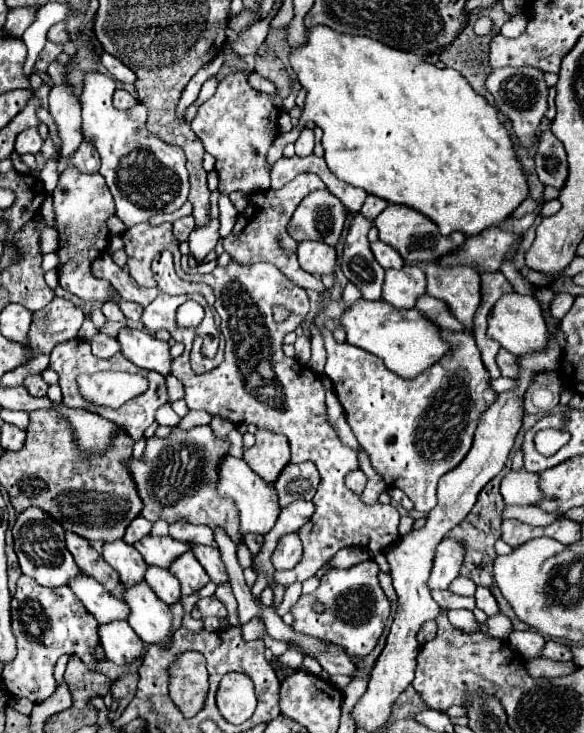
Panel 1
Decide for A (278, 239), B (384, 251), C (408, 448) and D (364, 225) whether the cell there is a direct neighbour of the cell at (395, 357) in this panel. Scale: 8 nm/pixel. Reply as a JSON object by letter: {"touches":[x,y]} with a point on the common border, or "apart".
{"A":"apart","B":"apart","C":{"touches":[393,370]},"D":{"touches":[371,299]}}

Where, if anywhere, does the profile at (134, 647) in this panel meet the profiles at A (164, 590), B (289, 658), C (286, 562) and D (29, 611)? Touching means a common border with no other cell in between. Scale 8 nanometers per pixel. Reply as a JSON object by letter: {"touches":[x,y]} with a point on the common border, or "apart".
{"A":"apart","B":"apart","C":"apart","D":{"touches":[98,635]}}

